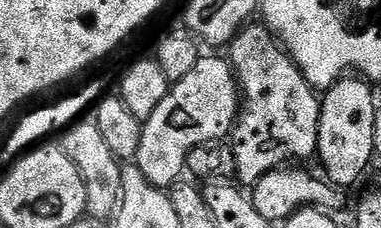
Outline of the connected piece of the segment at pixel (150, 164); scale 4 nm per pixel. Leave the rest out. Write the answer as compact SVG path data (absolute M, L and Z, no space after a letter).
M200 57L197 68L185 75L185 80L174 83L168 89L165 100L157 104L157 112L143 122L141 148L137 148L134 165L141 168L149 184L160 188L176 185L193 148L207 146L230 135L235 128L235 119L239 117L240 105L239 83L235 81L230 61L226 57Z

